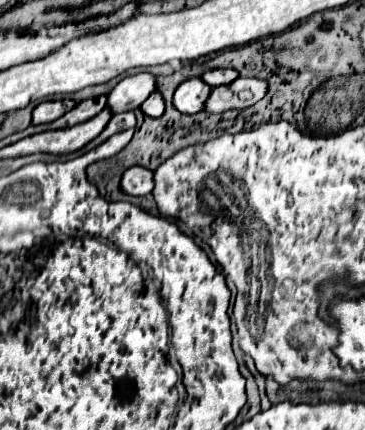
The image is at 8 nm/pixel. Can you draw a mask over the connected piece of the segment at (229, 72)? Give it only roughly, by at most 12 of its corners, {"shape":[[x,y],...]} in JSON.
{"shape":[[213,69],[201,79],[211,87],[229,85],[235,69]]}

